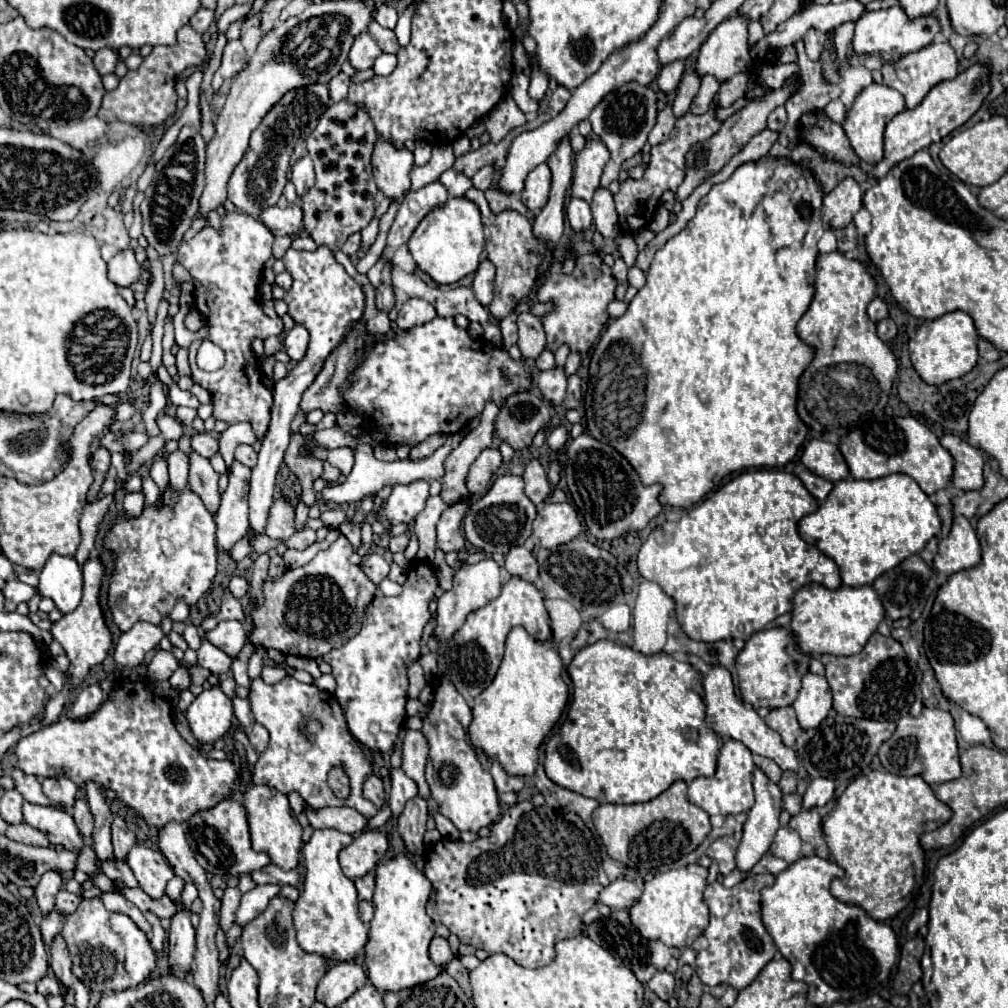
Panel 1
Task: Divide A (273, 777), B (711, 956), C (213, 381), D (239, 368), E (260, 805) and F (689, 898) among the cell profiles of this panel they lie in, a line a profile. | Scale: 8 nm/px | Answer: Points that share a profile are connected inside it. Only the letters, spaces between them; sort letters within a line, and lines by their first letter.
A
B
C D
E
F

